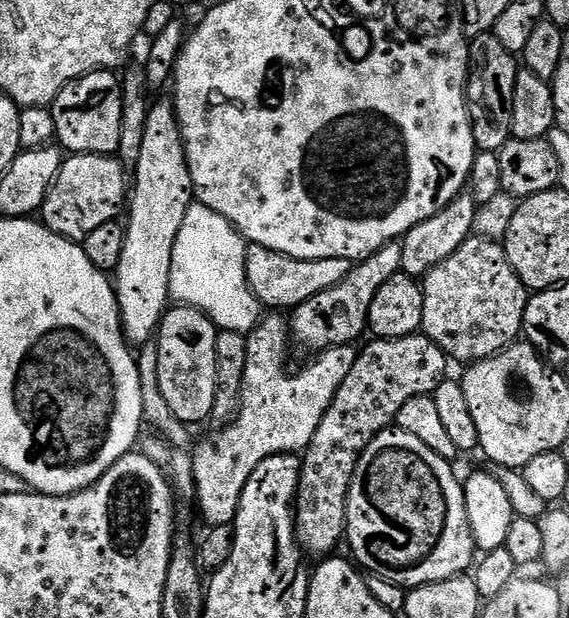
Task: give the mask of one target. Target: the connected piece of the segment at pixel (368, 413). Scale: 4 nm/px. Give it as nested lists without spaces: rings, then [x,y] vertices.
[[[416,333],[400,339],[372,338],[370,342],[364,351],[360,350],[356,354],[353,369],[349,369],[345,381],[341,381],[341,389],[337,389],[325,417],[321,417],[321,425],[317,425],[313,441],[301,455],[299,488],[295,492],[293,504],[294,532],[298,546],[304,552],[312,551],[318,557],[330,556],[334,552],[331,550],[343,539],[343,530],[347,527],[347,507],[349,511],[349,500],[352,498],[351,483],[356,482],[355,466],[358,465],[364,449],[382,431],[388,430],[394,424],[397,413],[401,413],[401,405],[405,405],[409,397],[434,395],[448,374],[447,355],[425,334]]]

